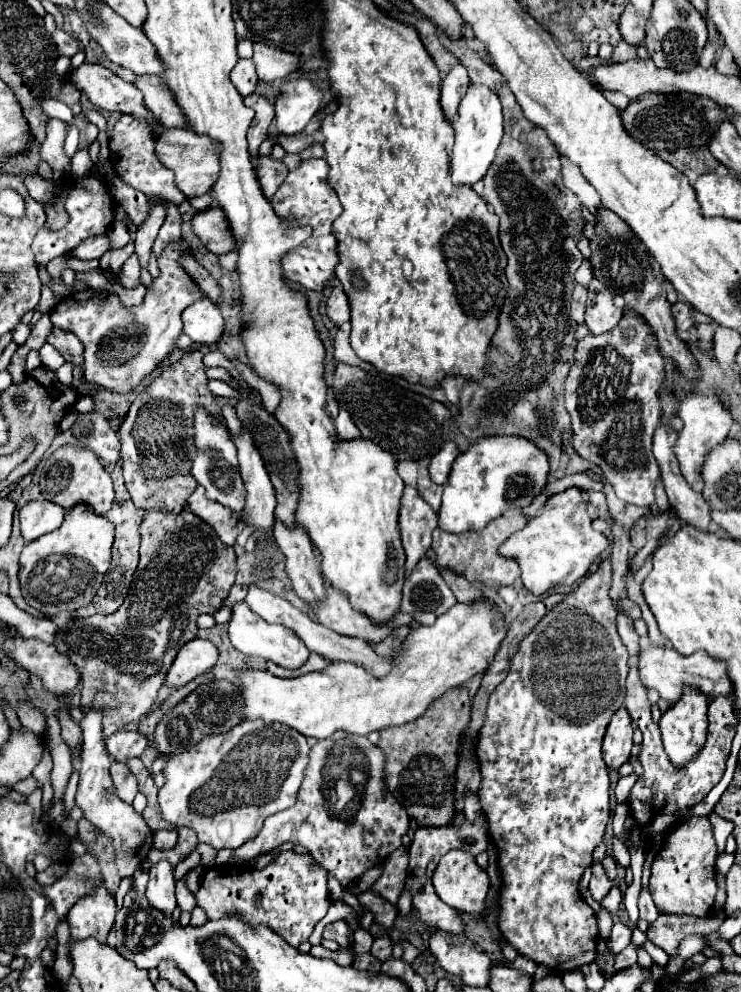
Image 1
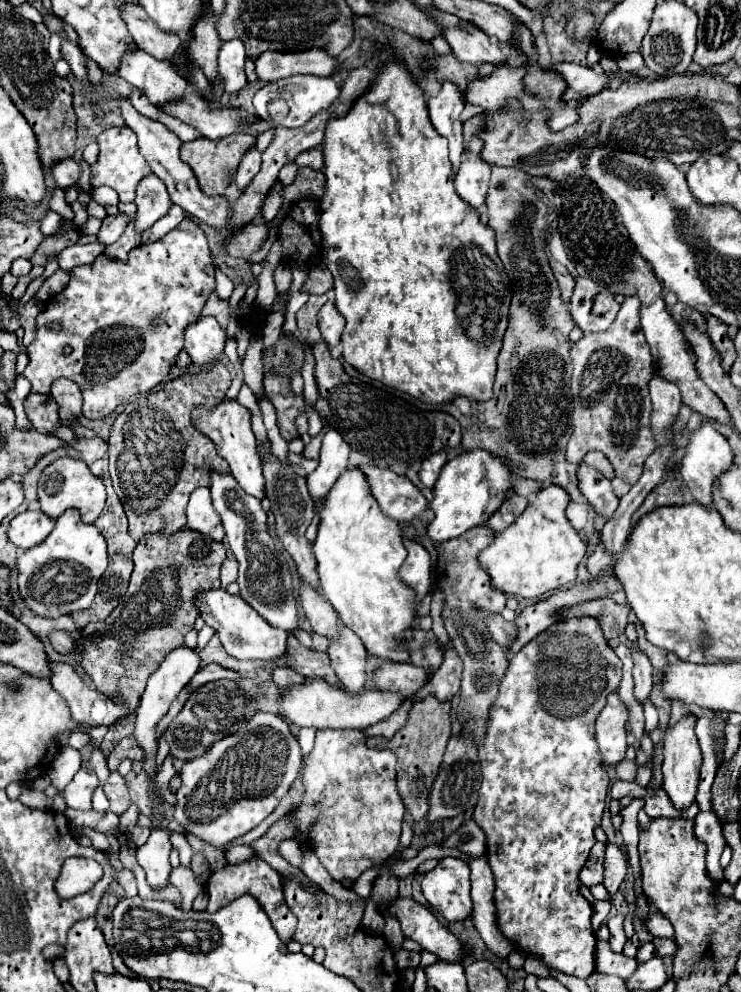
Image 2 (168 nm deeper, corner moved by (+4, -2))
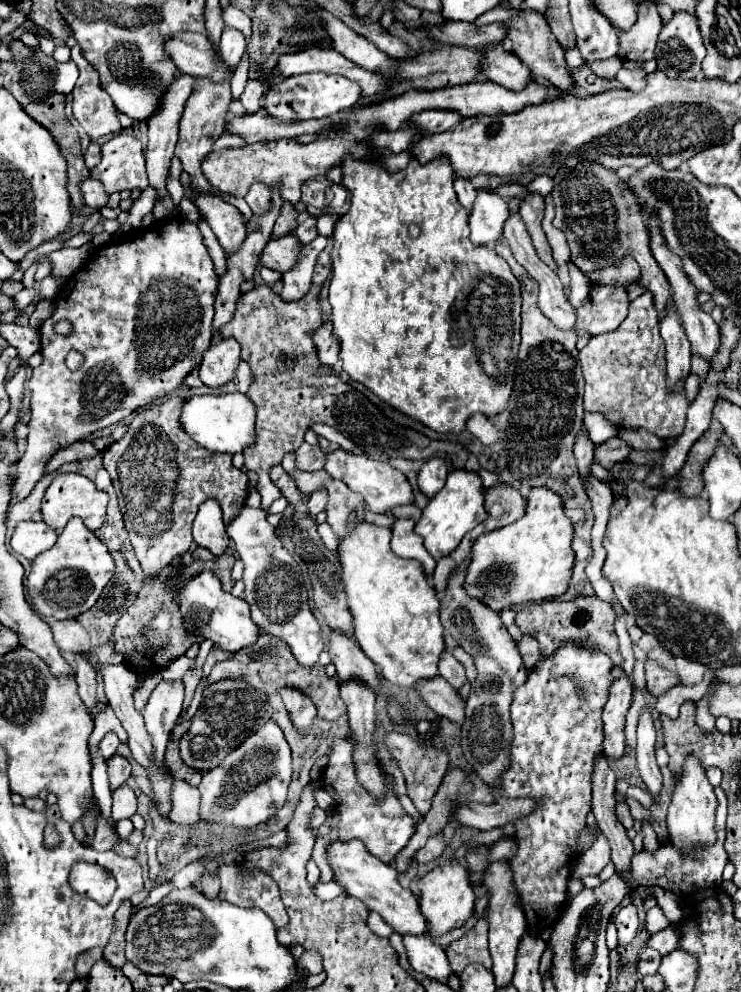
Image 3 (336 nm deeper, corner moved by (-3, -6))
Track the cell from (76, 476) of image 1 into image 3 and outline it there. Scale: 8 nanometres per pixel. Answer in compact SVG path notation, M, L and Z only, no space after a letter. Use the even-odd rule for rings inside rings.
M60 473L54 477L54 481L44 493L42 515L44 515L44 523L54 531L62 531L70 517L80 517L90 531L96 531L104 523L106 505L108 505L108 493L96 489L94 481L86 479L80 473Z

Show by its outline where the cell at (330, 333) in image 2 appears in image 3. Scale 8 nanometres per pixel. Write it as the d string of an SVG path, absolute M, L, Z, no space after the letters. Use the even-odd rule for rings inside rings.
M324 321L322 327L314 333L314 343L318 349L318 357L322 365L336 367L338 365L338 353L340 353L340 343L334 337L334 327L332 321Z

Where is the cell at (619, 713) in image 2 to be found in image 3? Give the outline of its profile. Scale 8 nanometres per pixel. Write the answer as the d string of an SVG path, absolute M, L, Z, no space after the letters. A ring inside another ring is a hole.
M616 679L610 687L608 703L602 709L604 721L604 755L610 759L620 759L624 755L624 721L632 703L632 683L624 679Z

